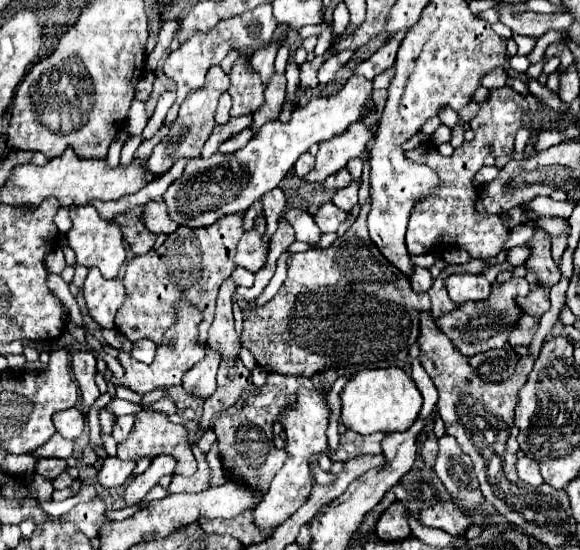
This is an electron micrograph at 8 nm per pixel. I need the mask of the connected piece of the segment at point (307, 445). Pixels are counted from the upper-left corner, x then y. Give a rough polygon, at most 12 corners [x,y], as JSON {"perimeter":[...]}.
{"perimeter":[[301,390],[285,410],[287,460],[255,526],[271,532],[309,498],[309,458],[327,452],[329,406]]}

